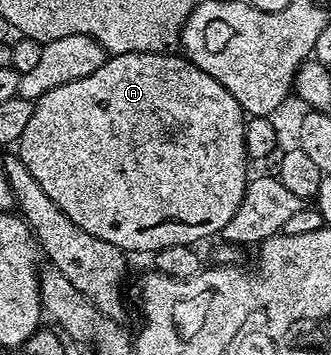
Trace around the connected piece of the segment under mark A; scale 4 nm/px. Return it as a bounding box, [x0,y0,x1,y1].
[18,51,250,253]

